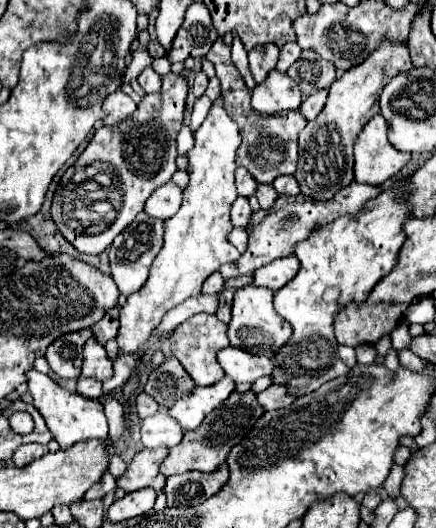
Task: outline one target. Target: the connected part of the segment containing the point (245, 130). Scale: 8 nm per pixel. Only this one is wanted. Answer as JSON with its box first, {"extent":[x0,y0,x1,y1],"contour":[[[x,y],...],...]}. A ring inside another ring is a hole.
{"extent":[205,37,307,183],"contour":[[[221,37],[213,43],[205,57],[215,65],[227,113],[239,125],[241,145],[237,149],[237,165],[245,167],[257,183],[273,183],[273,179],[279,175],[293,175],[297,169],[297,135],[307,123],[301,111],[283,111],[281,115],[261,115],[253,111],[249,103],[249,89],[231,61],[231,49]]]}

